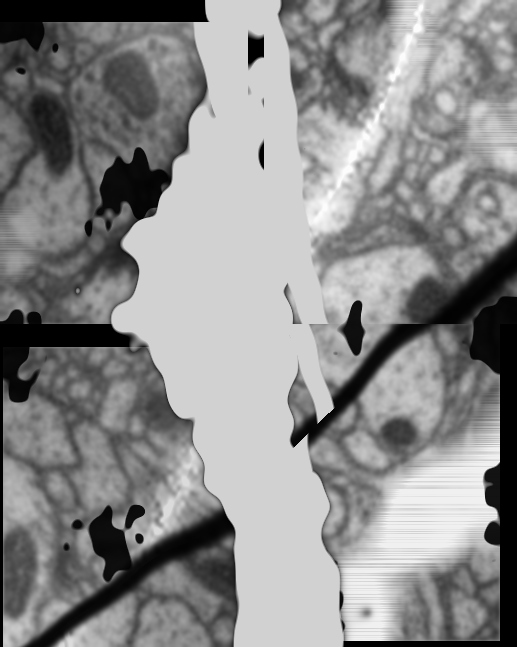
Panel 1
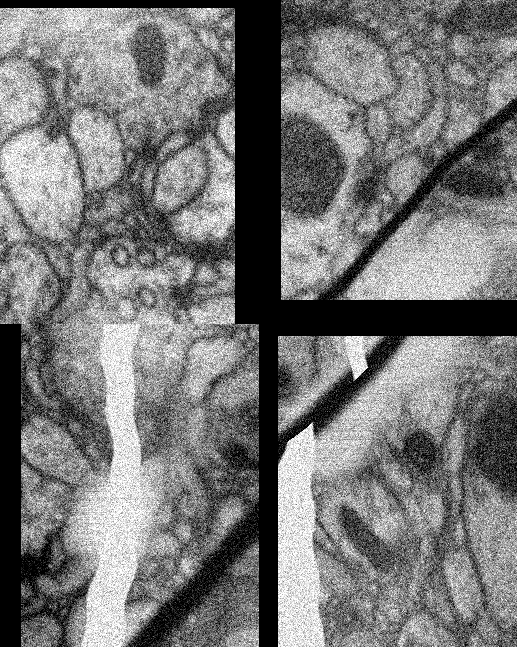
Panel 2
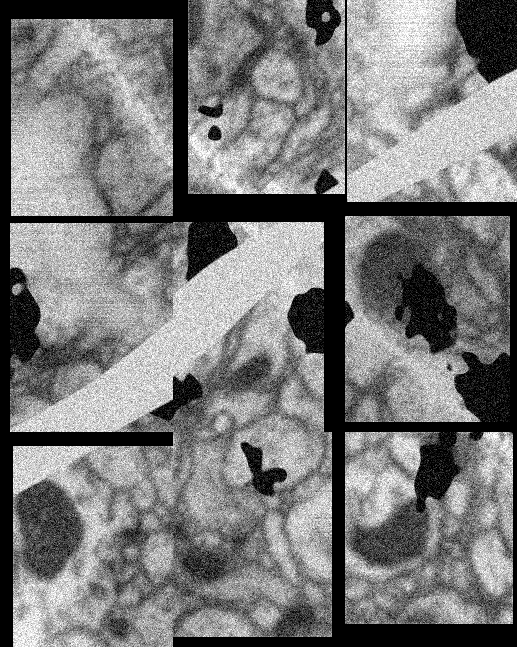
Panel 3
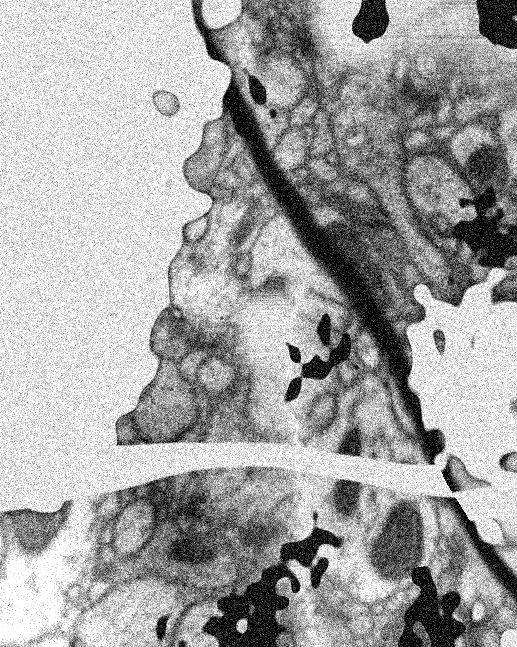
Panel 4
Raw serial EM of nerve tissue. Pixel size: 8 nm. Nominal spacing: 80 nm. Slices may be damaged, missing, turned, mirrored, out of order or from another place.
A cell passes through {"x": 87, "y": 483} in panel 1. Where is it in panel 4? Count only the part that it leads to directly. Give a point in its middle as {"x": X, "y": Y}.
{"x": 164, "y": 414}

